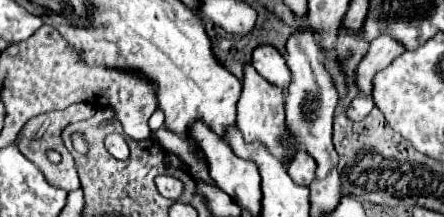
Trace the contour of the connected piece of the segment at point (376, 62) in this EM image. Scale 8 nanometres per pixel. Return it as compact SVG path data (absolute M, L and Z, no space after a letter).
M377 36L375 40L371 40L371 48L367 52L367 56L361 60L359 68L357 68L357 86L365 92L371 94L373 86L373 76L383 70L385 66L389 66L399 54L403 54L405 48L403 44L399 44L399 40L395 40L393 36Z

